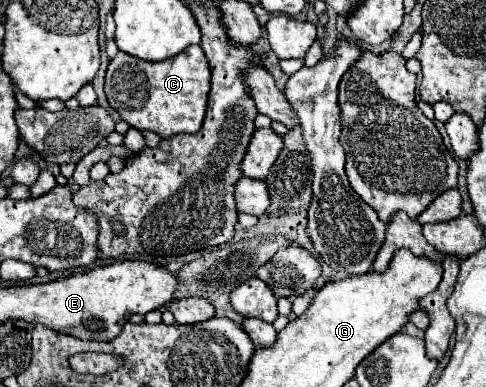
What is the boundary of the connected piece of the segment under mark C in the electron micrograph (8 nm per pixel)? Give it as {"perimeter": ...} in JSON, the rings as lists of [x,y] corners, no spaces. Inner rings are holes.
{"perimeter":[[[189,46],[165,62],[145,62],[127,52],[117,52],[109,62],[105,76],[105,94],[111,108],[115,108],[129,126],[151,130],[161,138],[195,134],[201,128],[209,88],[211,70],[201,46]]]}

